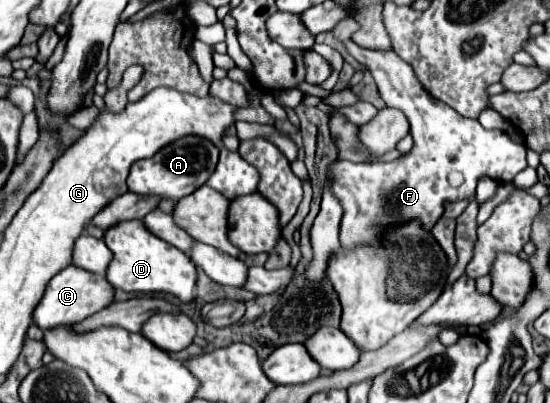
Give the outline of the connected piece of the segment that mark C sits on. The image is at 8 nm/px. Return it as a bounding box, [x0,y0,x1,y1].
[33,265,115,331]

